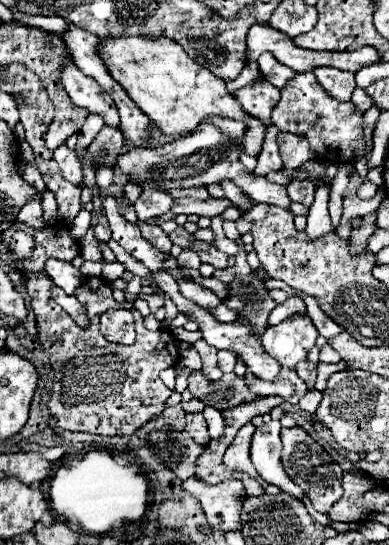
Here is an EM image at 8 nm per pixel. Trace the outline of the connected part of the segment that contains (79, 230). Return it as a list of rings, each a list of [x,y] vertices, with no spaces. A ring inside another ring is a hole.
[[[82,211],[76,219],[78,219],[78,221],[76,221],[76,223],[72,223],[68,231],[70,231],[70,237],[72,237],[74,241],[80,241],[80,239],[86,235],[86,231],[88,231],[90,215],[88,215],[88,211]],[[84,213],[86,213],[86,215],[84,215]]]

